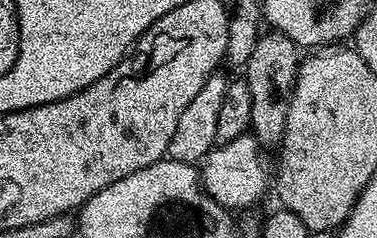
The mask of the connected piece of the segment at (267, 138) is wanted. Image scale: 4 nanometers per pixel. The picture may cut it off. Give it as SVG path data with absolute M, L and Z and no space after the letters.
M270 30L258 38L251 57L243 68L243 78L247 89L251 89L251 134L262 148L276 148L285 135L287 109L291 101L293 86L297 80L297 69L303 55L296 43L279 32Z

